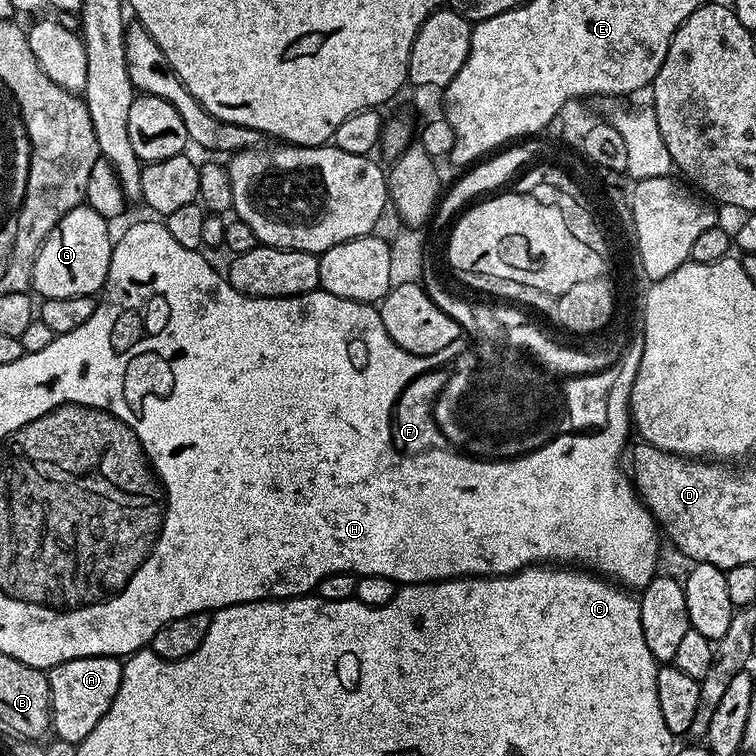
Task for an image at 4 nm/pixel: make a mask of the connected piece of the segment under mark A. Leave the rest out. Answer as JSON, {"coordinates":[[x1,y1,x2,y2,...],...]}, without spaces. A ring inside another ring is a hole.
{"coordinates":[[83,656,67,660,47,669,52,695,51,731,56,731,60,740,69,746,75,746,98,726,102,714,110,710,110,702,114,702,114,694,118,694,118,686,122,682,122,664,115,656]]}

